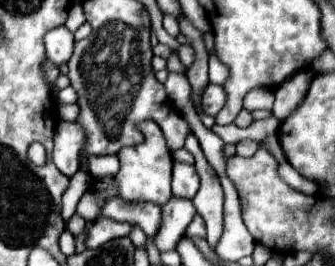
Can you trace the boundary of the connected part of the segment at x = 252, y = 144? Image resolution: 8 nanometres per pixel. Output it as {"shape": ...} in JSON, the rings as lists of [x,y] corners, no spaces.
{"shape":[[[243,140],[236,145],[236,154],[242,157],[251,157],[259,148],[259,143],[252,140]]]}

